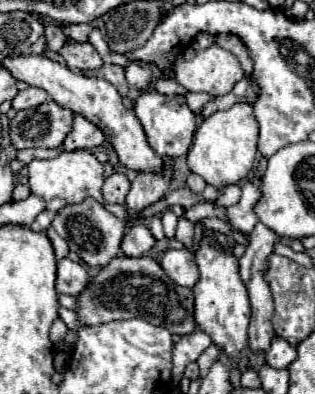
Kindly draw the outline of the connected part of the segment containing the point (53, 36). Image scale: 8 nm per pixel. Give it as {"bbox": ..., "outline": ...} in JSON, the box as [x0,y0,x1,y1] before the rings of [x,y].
{"bbox":[46,26,68,52],"outline":[[[46,26],[46,42],[48,42],[48,50],[60,52],[62,46],[68,42],[66,36],[56,28],[56,26]]]}

